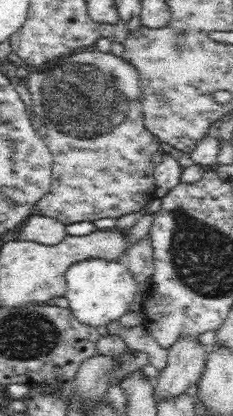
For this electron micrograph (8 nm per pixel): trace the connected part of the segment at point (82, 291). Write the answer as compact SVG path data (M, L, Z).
M92 257L77 262L68 267L65 282L67 283L65 297L68 299L69 309L78 321L92 327L107 326L113 320L118 321L128 312L128 306L138 292L134 275L122 260L108 261Z

